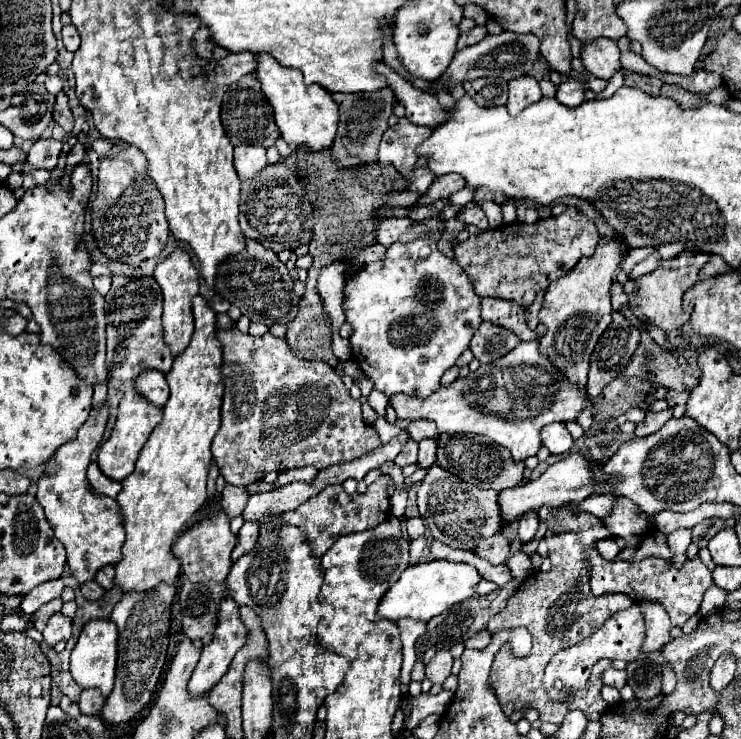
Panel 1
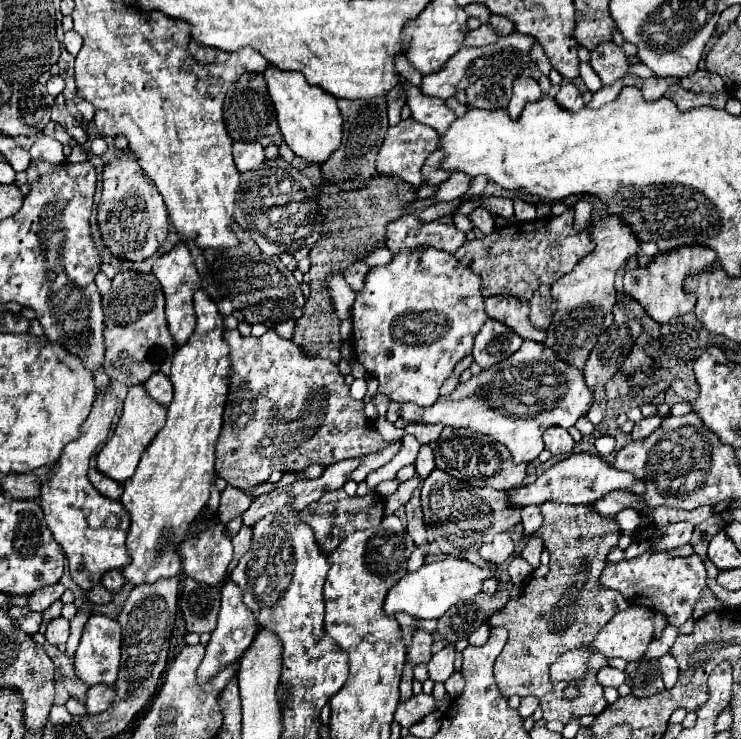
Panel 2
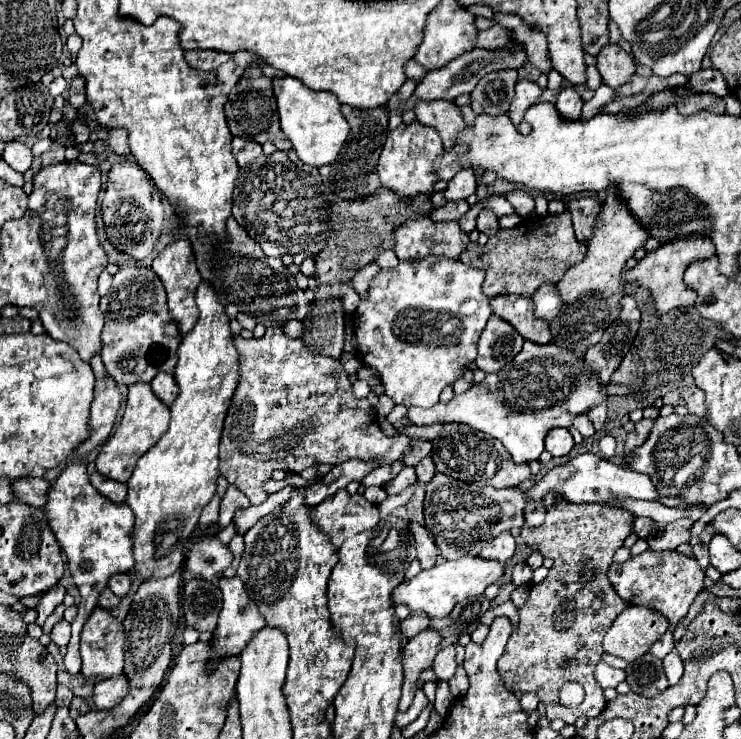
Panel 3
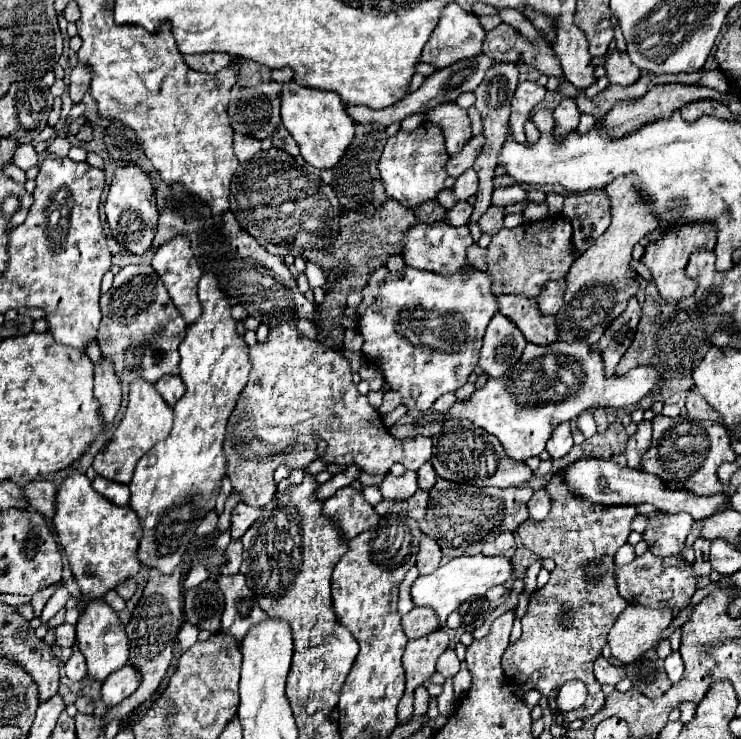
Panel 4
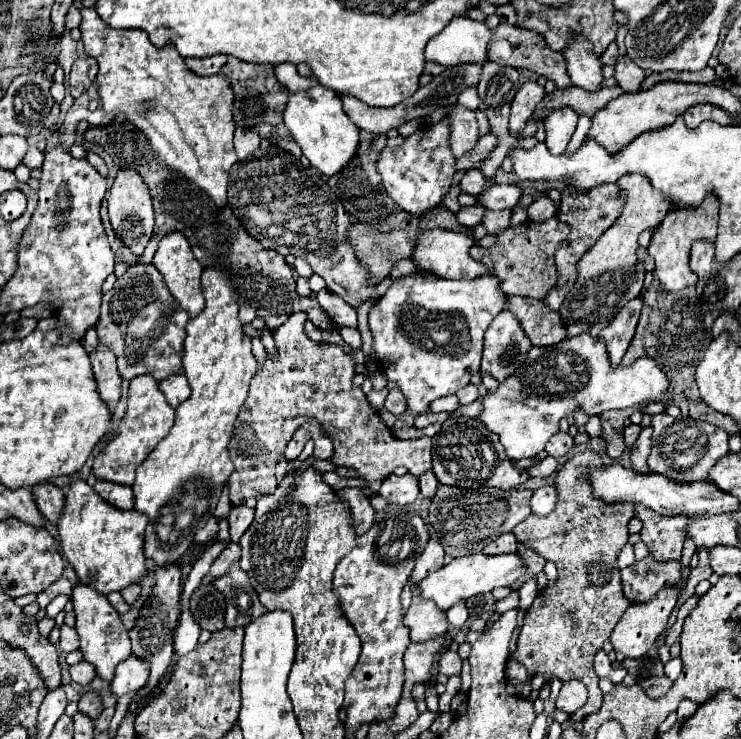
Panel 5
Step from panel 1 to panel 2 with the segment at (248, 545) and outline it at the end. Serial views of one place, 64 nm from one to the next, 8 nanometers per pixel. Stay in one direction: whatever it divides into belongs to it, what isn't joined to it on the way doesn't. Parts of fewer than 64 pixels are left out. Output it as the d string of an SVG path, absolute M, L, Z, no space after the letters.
M240 528L240 532L232 538L232 544L234 544L234 560L232 560L232 564L230 564L230 568L228 568L228 572L238 564L238 560L240 560L240 556L248 550L248 544L250 544L250 532L252 532L252 528Z

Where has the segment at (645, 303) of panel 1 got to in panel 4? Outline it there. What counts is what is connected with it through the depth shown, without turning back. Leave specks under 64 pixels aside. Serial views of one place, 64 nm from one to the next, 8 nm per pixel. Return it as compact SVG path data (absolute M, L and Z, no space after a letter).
M690 222L690 224L680 224L680 226L672 226L668 230L662 232L662 236L646 246L642 264L646 264L652 270L652 280L656 282L662 298L666 302L676 302L680 298L692 296L696 291L696 280L686 276L686 264L690 258L690 252L694 252L696 248L708 248L712 250L716 244L716 224L712 222Z

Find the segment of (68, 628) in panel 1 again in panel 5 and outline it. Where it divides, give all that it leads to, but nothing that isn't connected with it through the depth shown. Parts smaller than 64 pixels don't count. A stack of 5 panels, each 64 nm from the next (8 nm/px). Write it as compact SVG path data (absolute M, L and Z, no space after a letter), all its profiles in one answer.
M66 624L60 628L60 648L64 652L72 652L72 650L80 648L80 640L78 640L76 630L70 628L70 626L66 626Z

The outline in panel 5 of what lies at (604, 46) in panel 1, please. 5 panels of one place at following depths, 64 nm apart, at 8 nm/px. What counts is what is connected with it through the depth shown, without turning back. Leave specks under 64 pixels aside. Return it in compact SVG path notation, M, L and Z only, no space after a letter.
M622 56L618 60L618 64L616 64L614 78L620 84L620 88L630 94L630 92L638 92L640 90L642 82L646 78L646 72L640 66L636 66L628 56Z

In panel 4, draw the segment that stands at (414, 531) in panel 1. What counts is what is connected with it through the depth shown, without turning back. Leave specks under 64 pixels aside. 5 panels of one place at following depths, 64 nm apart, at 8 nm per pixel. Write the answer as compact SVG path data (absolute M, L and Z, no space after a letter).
M424 536L424 540L420 542L420 552L416 556L416 566L418 566L420 576L422 574L432 574L440 566L440 560L442 560L440 546L436 544L436 540Z

